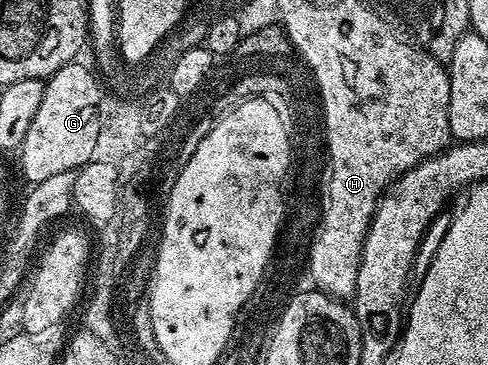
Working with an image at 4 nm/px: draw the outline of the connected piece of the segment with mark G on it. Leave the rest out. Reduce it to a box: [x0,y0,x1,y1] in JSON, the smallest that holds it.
[19,60,103,184]

